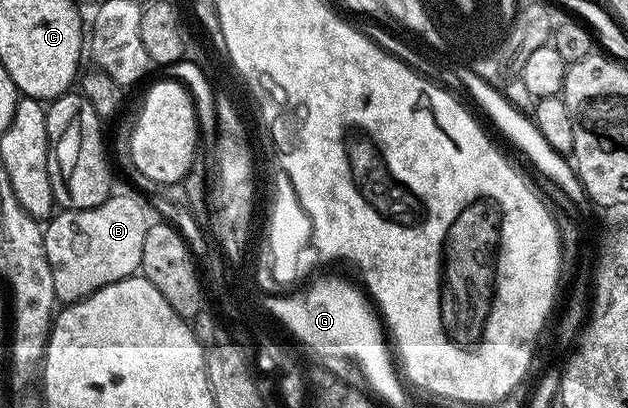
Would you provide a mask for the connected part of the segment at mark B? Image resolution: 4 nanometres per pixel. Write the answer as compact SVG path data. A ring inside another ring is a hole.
M117 195L104 200L96 209L63 210L63 215L60 216L61 214L59 214L49 224L51 227L45 228L46 255L48 265L51 266L55 297L59 304L79 303L82 299L95 295L102 287L112 285L121 279L131 278L141 268L142 254L144 253L144 233L148 226L146 211L136 200L129 199L126 195Z

